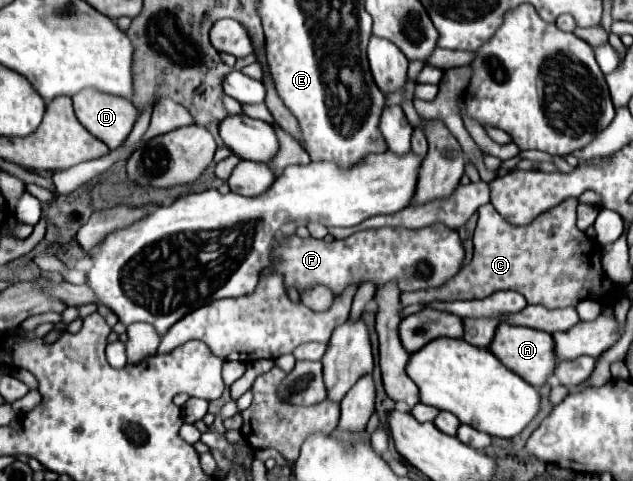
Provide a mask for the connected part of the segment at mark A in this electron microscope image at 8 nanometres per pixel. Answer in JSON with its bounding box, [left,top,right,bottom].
[489,322,555,388]

